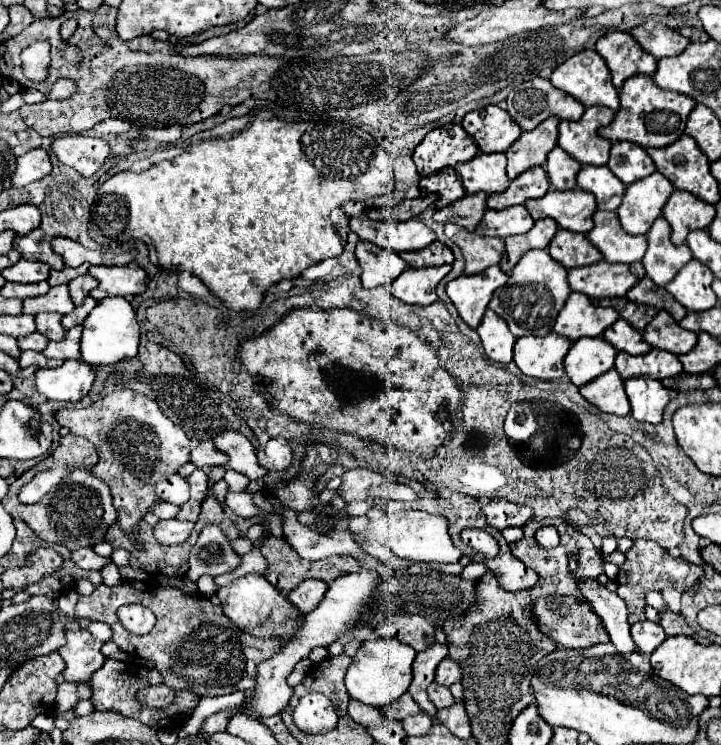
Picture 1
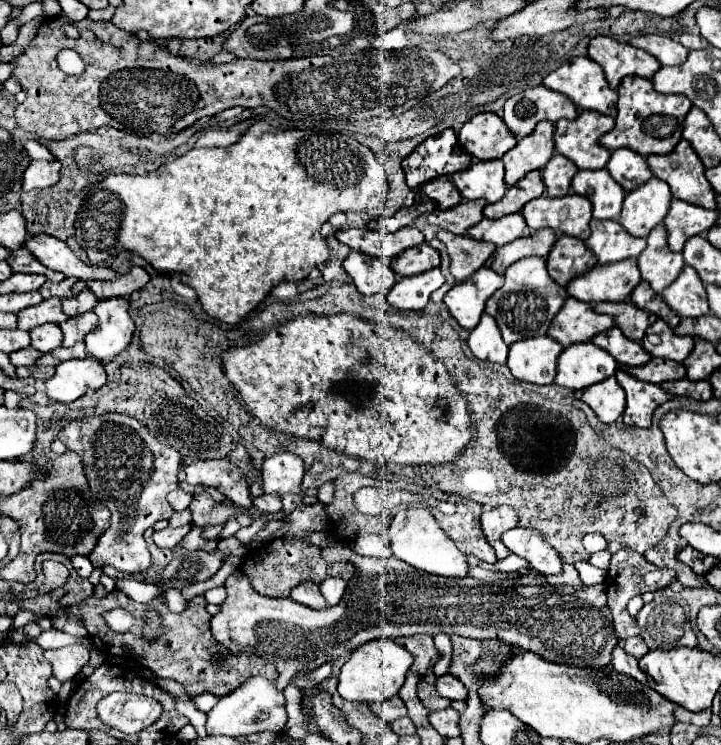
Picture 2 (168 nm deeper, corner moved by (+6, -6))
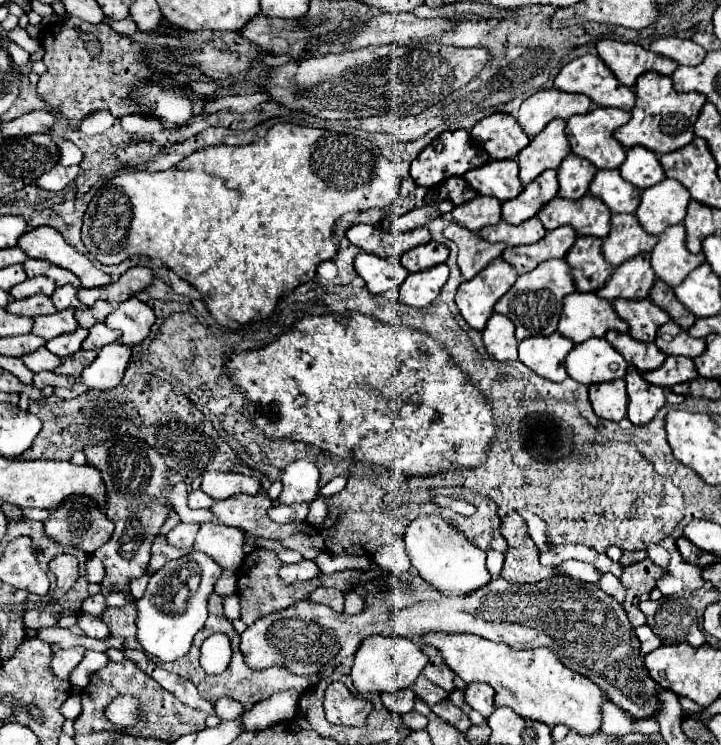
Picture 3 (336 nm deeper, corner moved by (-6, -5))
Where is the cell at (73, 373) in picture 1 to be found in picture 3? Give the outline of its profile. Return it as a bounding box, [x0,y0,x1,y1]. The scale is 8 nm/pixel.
[80,342,132,390]

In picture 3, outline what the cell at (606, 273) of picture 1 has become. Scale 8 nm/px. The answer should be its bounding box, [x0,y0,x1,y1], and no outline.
[596,252,656,301]

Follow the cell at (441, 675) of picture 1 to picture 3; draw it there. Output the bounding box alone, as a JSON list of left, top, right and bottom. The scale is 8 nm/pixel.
[464,682,496,718]

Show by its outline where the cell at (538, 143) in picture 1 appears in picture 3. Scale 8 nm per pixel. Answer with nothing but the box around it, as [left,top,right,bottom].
[518,120,570,184]

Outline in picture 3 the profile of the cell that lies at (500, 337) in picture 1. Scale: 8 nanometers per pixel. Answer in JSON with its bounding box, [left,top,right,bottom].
[484,314,518,362]

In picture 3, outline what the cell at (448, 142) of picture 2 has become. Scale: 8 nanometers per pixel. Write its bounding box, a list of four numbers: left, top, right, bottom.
[410,130,490,186]

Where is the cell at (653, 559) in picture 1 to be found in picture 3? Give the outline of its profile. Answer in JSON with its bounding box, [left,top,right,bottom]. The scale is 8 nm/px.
[620,560,664,628]

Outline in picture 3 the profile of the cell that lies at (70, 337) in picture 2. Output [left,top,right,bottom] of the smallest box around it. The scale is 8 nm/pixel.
[82,322,120,350]

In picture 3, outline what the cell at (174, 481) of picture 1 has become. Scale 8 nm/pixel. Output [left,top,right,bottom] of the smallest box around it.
[188,490,214,508]

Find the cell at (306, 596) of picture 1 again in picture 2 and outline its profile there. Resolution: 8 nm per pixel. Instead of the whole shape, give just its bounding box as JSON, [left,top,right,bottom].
[290,583,324,609]

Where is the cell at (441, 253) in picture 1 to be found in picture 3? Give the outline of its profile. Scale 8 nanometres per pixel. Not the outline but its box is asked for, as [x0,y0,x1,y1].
[400,240,448,272]

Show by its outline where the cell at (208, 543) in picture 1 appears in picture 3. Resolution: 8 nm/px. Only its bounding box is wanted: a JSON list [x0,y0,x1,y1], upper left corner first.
[136,550,222,662]

